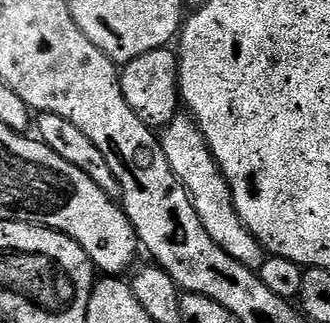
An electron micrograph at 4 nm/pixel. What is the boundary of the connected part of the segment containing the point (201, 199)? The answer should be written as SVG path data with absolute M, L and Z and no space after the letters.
M189 114L174 116L172 122L161 129L160 139L164 154L168 158L168 166L172 166L172 174L176 174L179 182L186 187L200 222L204 222L204 230L212 234L212 242L216 242L216 246L220 246L224 254L232 254L236 262L244 262L244 266L257 270L268 253L238 217L232 190L193 116Z

